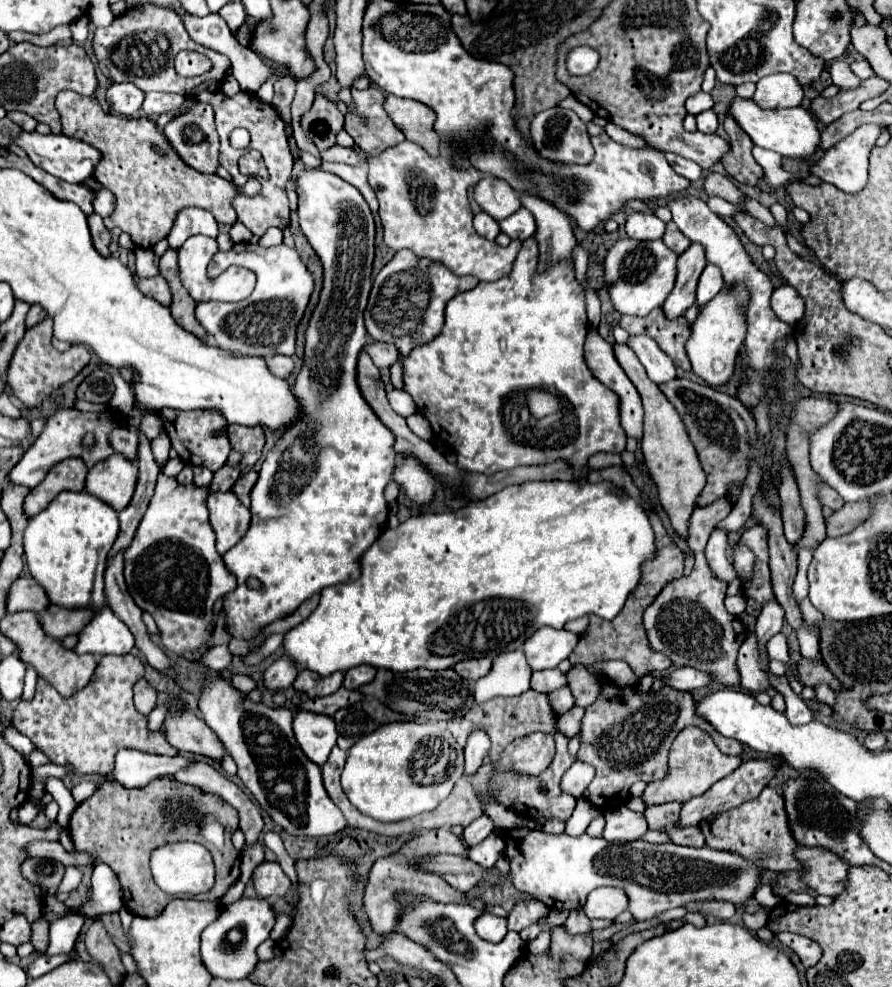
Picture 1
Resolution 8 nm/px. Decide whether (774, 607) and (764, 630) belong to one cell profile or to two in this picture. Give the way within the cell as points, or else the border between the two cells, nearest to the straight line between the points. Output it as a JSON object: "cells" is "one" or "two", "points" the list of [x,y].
{"cells":"one","points":[[766,618]]}

